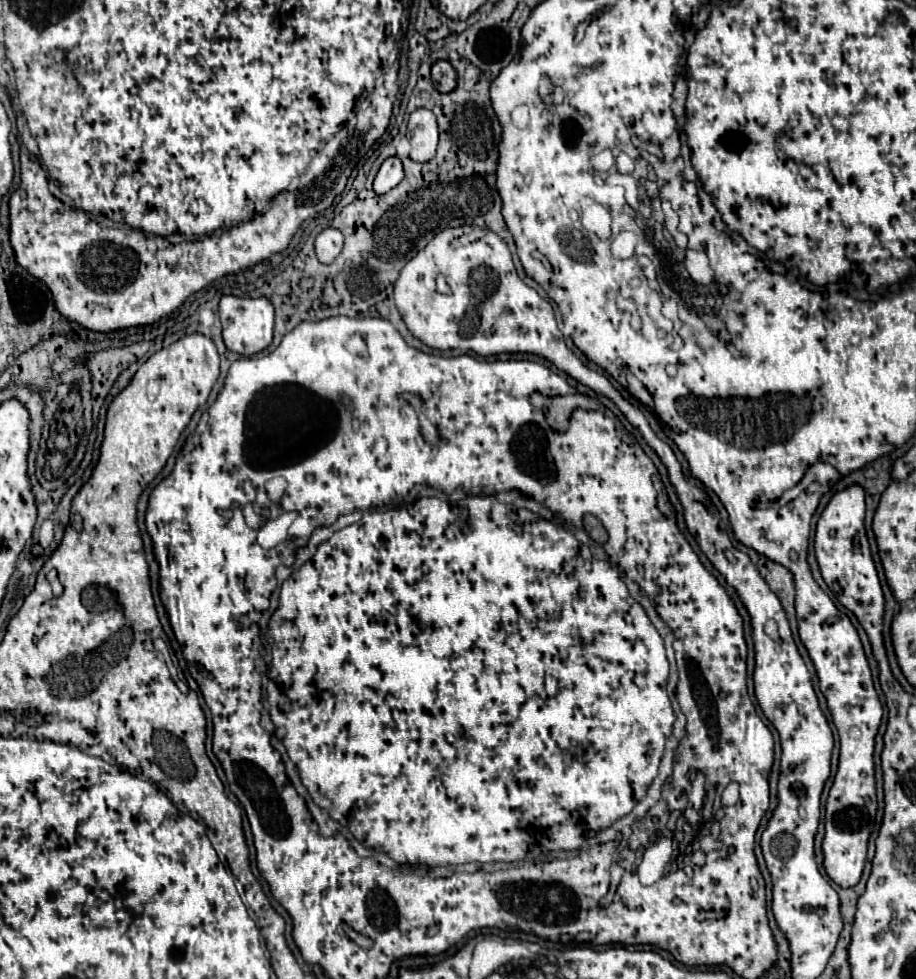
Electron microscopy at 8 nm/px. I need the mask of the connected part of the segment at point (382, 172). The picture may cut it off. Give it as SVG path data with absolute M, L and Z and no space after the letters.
M391 156L381 164L381 168L375 176L375 182L373 182L373 190L375 190L375 194L381 196L381 194L389 192L391 188L395 188L401 180L403 180L401 160L397 156Z

